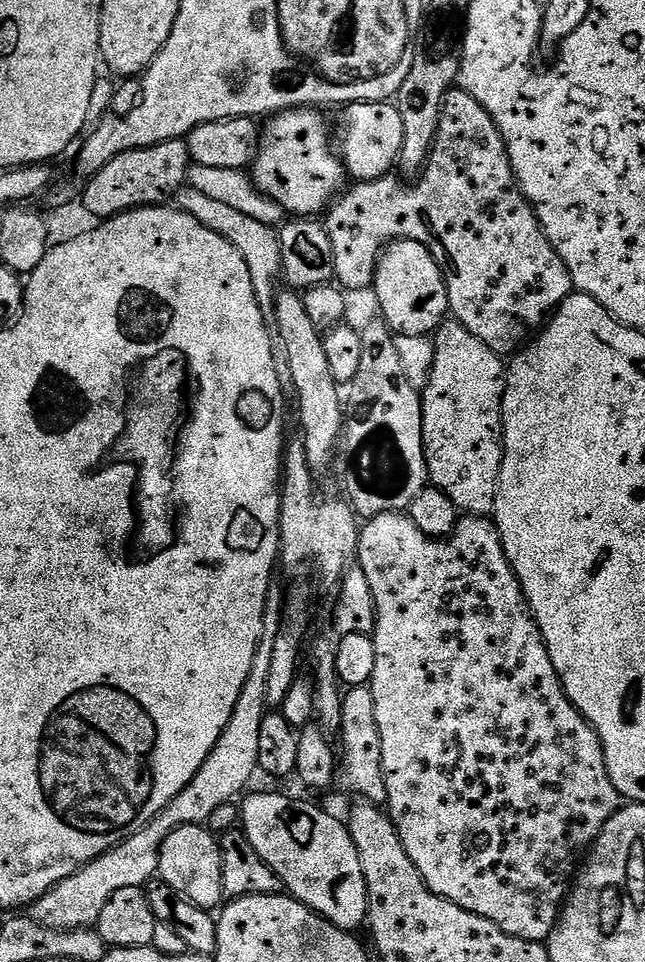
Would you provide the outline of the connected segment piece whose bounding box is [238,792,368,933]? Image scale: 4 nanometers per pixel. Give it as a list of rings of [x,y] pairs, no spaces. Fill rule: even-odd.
[[[260,792],[252,796],[238,812],[242,821],[242,831],[250,838],[250,846],[258,850],[262,862],[278,874],[287,895],[300,901],[323,920],[329,920],[344,932],[355,933],[356,928],[364,928],[368,919],[368,891],[366,878],[362,874],[362,862],[358,862],[358,850],[354,838],[348,833],[348,825],[343,819],[335,820],[328,812],[307,804],[304,800],[291,800],[280,792]]]

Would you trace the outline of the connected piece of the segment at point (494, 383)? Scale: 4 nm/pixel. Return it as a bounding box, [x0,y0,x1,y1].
[422,331,506,517]

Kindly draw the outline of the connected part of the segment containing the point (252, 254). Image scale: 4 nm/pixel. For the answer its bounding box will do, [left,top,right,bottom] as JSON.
[174,186,282,321]

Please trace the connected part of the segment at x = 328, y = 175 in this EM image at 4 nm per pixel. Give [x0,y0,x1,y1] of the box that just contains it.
[250,108,346,218]

